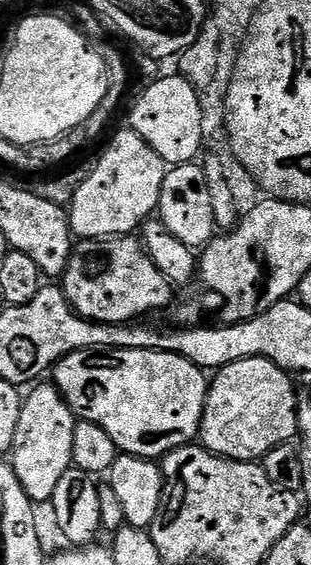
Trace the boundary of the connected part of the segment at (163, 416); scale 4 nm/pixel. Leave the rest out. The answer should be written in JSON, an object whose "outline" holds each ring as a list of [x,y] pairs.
{"outline":[[[81,349],[63,357],[53,366],[53,373],[53,384],[65,397],[75,418],[104,427],[112,435],[119,454],[161,459],[172,450],[191,444],[198,436],[206,406],[208,377],[180,355],[155,349]]]}

